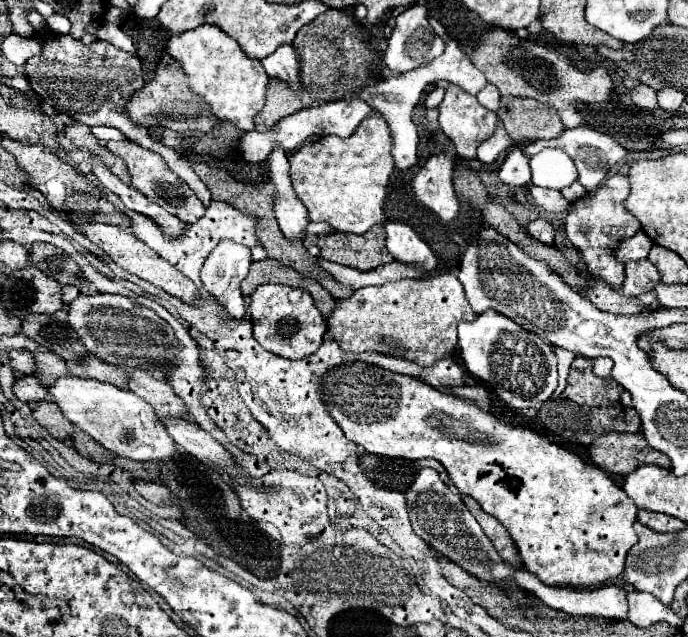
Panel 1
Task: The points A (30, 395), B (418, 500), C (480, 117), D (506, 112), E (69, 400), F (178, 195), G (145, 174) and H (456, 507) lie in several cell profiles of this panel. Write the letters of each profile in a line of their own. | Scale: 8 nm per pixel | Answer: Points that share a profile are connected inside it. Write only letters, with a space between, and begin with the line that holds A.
A
B H
C
D
E
F G

